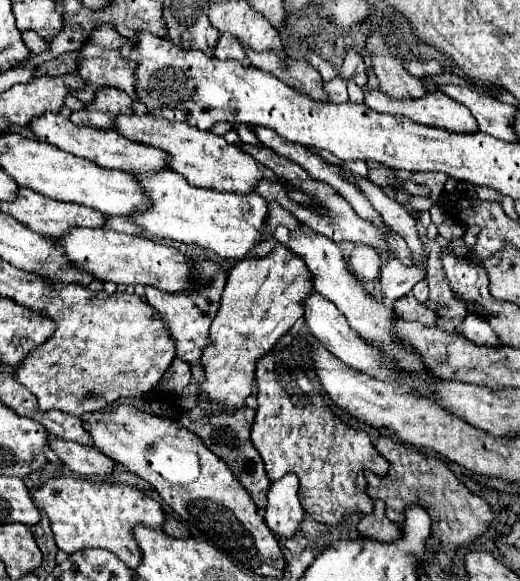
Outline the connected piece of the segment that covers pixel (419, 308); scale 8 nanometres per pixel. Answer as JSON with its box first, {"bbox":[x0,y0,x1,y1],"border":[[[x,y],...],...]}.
{"bbox":[393,295,437,327],"border":[[[413,295],[397,299],[393,303],[393,309],[405,321],[419,321],[425,327],[435,327],[437,324],[436,314],[431,309],[427,309],[423,303],[419,303]]]}

